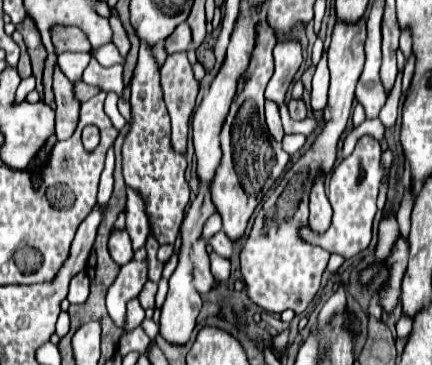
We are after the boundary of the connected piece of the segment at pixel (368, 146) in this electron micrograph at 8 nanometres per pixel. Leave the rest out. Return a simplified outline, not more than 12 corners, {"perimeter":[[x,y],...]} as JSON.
{"perimeter":[[363,136],[329,180],[333,222],[309,244],[355,256],[371,242],[382,148]]}

